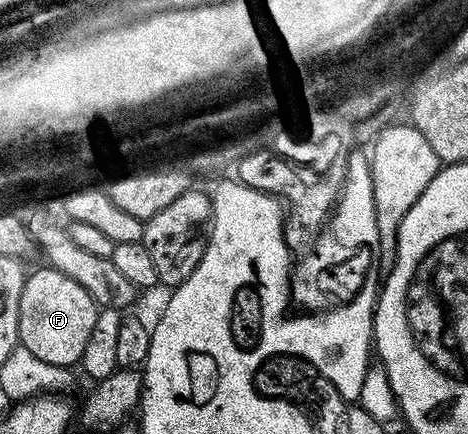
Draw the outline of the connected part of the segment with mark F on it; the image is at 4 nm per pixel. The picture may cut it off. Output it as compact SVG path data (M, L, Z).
M43 266L40 272L26 277L21 290L21 306L19 307L19 344L27 347L44 362L53 366L71 368L78 365L83 358L85 342L89 342L89 334L93 334L93 322L97 322L99 308L73 282L73 278L65 278L56 268Z

